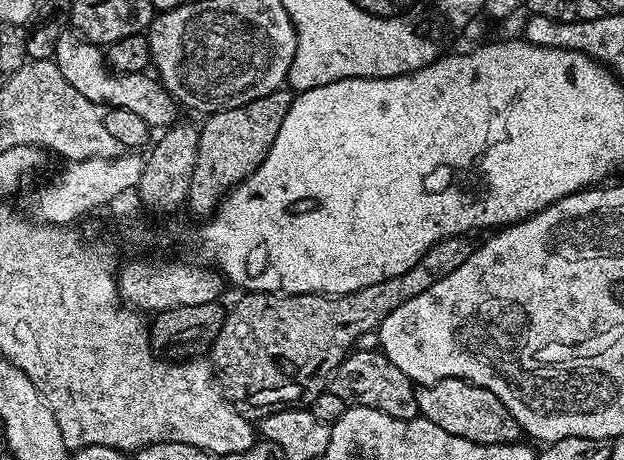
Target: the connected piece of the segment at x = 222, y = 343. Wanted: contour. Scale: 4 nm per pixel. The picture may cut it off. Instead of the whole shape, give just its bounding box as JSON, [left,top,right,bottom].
[211,234,479,421]

